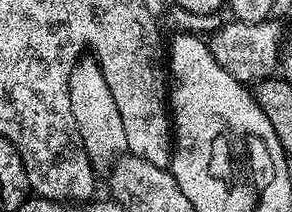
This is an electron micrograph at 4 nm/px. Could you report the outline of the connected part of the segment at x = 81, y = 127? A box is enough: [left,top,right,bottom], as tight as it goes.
[68,61,129,171]

